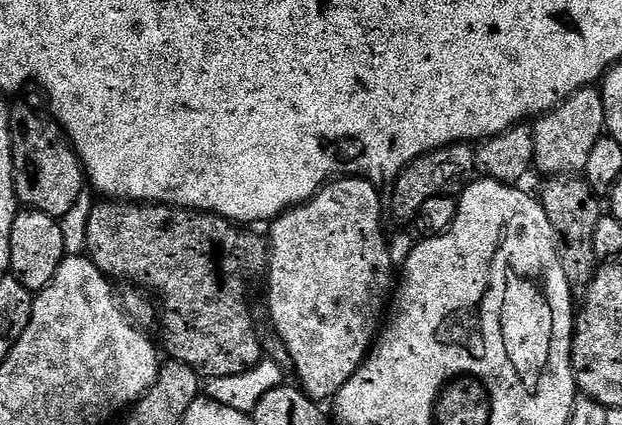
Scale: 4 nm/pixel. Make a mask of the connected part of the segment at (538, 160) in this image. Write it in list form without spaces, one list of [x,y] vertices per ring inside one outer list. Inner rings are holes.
[[[587,88],[578,90],[568,100],[564,100],[555,110],[549,114],[541,115],[533,123],[534,132],[534,166],[543,170],[546,176],[566,176],[571,172],[585,171],[588,164],[588,156],[592,156],[592,148],[604,136],[606,130],[606,109],[601,93],[597,89]]]

